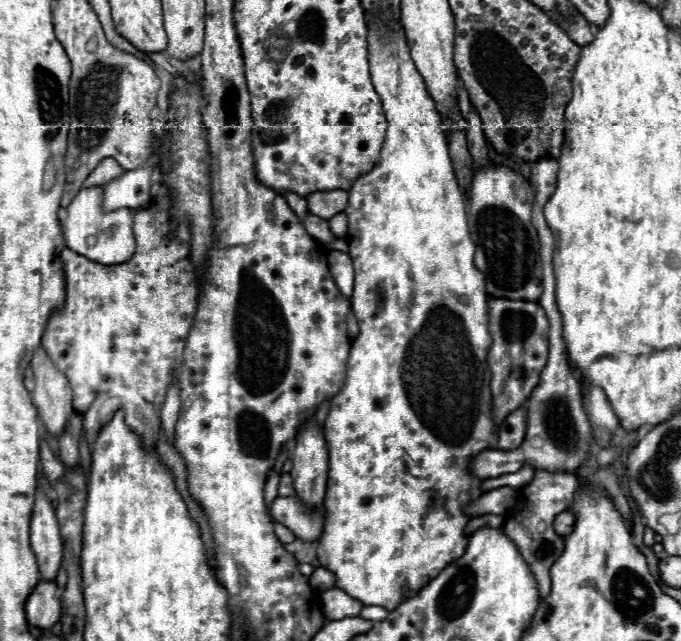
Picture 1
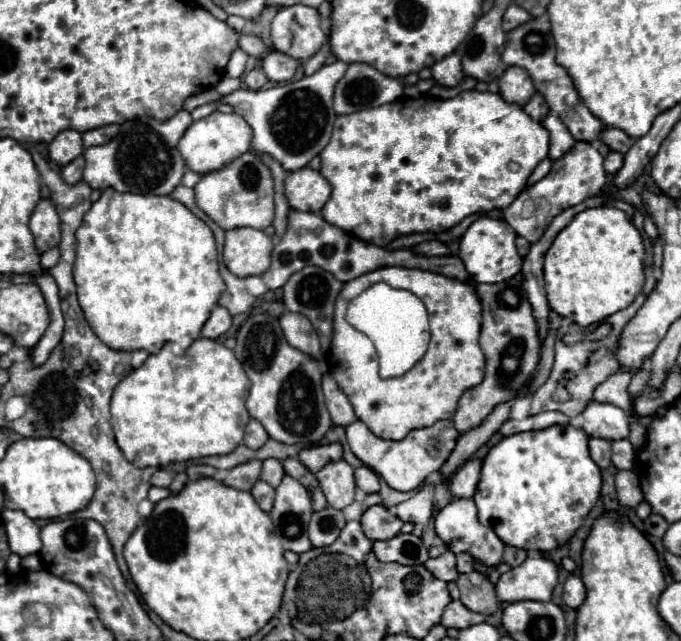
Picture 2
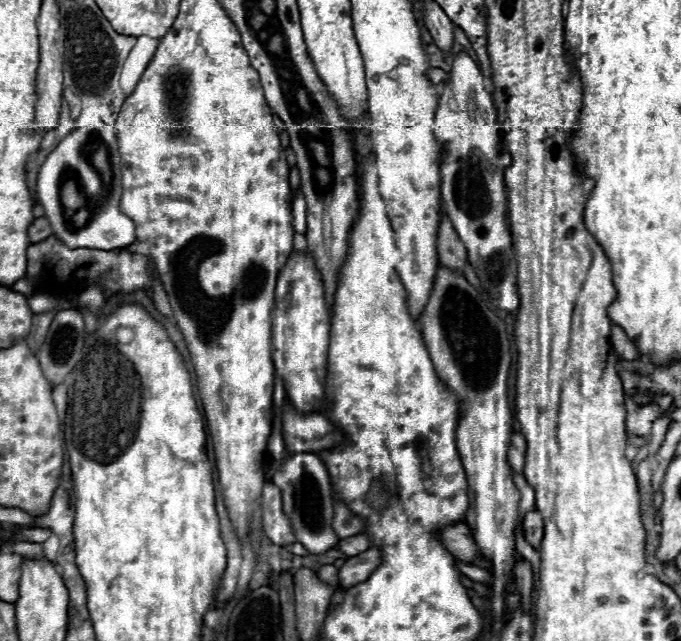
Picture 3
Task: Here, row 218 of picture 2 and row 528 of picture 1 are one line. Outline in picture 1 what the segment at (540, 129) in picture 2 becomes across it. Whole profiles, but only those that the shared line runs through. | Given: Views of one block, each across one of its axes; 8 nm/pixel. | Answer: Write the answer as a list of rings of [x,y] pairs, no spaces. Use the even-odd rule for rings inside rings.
[[[380,10],[372,18],[368,18],[368,50],[370,50],[370,72],[376,92],[382,98],[384,114],[388,118],[388,132],[386,140],[380,152],[380,162],[366,174],[358,176],[348,190],[348,248],[354,262],[354,294],[350,298],[356,320],[358,320],[358,336],[352,340],[348,364],[346,364],[346,380],[340,392],[330,402],[330,412],[324,422],[324,434],[328,440],[328,452],[330,452],[330,470],[328,470],[328,488],[324,498],[324,510],[326,510],[326,524],[324,524],[324,538],[320,538],[318,544],[318,560],[320,566],[334,572],[336,576],[336,588],[348,592],[350,596],[358,598],[366,606],[384,606],[386,610],[394,610],[400,602],[404,602],[408,596],[406,592],[418,592],[422,590],[444,566],[448,566],[452,560],[460,558],[464,554],[468,536],[464,536],[464,526],[470,520],[470,516],[462,514],[462,508],[476,500],[482,492],[478,490],[480,480],[472,478],[468,474],[468,458],[476,456],[482,450],[496,448],[496,426],[492,422],[492,394],[490,394],[490,370],[486,362],[488,346],[492,344],[492,338],[488,334],[488,312],[486,312],[486,300],[488,294],[484,290],[484,274],[474,266],[474,242],[468,232],[466,224],[466,208],[464,208],[464,192],[458,186],[458,180],[454,176],[452,160],[448,156],[448,142],[446,134],[442,130],[442,120],[436,110],[436,104],[432,96],[426,90],[426,82],[416,70],[410,48],[406,44],[406,32],[404,26],[394,18],[392,10]]]

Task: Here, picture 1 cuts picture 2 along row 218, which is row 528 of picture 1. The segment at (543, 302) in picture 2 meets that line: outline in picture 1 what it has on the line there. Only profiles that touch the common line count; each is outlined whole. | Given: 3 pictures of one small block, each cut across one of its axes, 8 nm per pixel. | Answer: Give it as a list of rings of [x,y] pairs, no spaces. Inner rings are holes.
[[[562,512],[554,518],[554,530],[560,534],[560,536],[566,536],[572,532],[572,524],[574,524],[574,516],[570,512]]]

